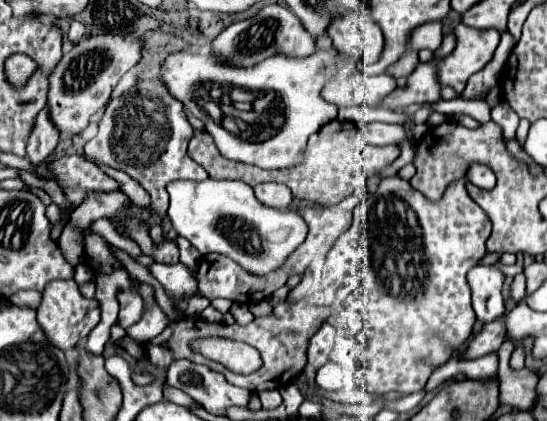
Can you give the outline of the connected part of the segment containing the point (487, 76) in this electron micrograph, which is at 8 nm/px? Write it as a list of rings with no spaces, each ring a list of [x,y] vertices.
[[[509,31],[501,33],[501,43],[493,55],[493,59],[489,61],[489,65],[485,69],[481,69],[475,77],[469,79],[469,85],[465,89],[465,97],[475,97],[475,95],[483,95],[485,91],[489,91],[491,87],[497,85],[499,81],[499,73],[507,61],[507,57],[511,55],[511,49],[515,45],[515,39]]]

